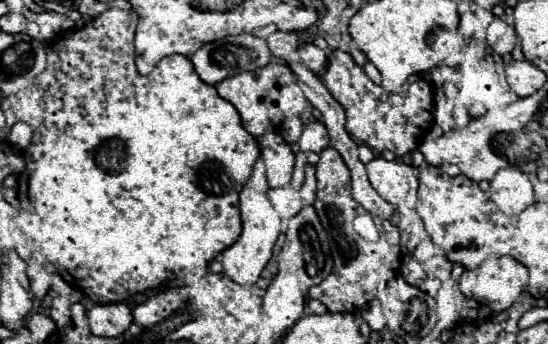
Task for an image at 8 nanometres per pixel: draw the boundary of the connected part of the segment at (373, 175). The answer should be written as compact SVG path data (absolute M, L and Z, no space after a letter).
M376 157L366 165L368 179L372 187L392 205L408 195L408 181L398 169L396 161L386 161L384 157Z

